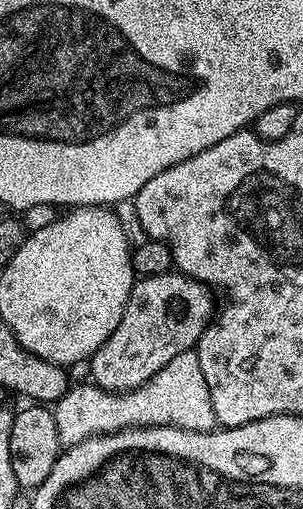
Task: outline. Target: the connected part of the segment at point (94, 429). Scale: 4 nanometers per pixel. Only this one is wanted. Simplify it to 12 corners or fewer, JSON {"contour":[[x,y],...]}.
{"contour":[[194,348],[130,392],[92,383],[53,405],[62,448],[129,428],[212,432]]}

